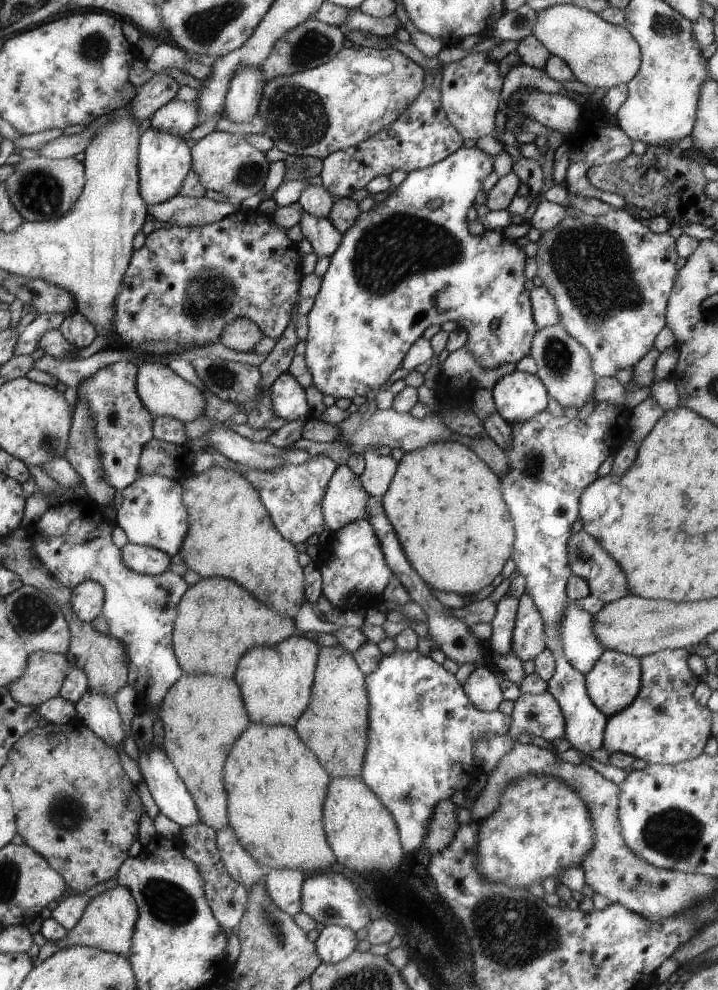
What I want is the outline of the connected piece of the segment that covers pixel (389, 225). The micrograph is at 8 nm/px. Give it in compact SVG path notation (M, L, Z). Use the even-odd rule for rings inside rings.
M475 147L458 148L457 152L435 164L410 171L393 193L389 192L387 198L361 213L353 226L344 232L340 246L330 256L321 290L308 314L310 331L305 340L305 362L313 382L325 395L351 400L381 386L389 374L399 368L409 346L421 337L427 326L439 326L448 320L465 330L464 347L482 367L492 369L506 362L515 364L530 354L532 339L539 328L533 320L532 308L529 308L529 292L523 286L526 280L523 264L527 256L513 239L501 237L499 231L485 230L483 234L473 236L465 219L467 208L473 206L481 178L491 170L491 162L493 157ZM428 200L441 200L441 206L429 210L425 206ZM443 288L455 288L453 294L461 294L461 304L439 314L435 312L433 297ZM493 320L497 320L497 328L489 328Z

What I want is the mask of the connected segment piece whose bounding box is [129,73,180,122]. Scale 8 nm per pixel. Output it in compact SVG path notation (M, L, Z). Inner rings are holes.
M154 73L129 102L132 116L139 122L150 119L160 108L173 101L179 87L179 82L171 75Z

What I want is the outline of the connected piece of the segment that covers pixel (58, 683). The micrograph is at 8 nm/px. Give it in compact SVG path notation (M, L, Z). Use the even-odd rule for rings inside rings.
M37 651L30 654L25 674L8 687L17 702L39 708L60 694L71 667L66 653Z

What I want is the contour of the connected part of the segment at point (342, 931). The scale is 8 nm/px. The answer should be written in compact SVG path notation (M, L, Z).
M339 925L324 927L315 941L323 962L329 964L335 964L351 955L357 942L353 930Z

